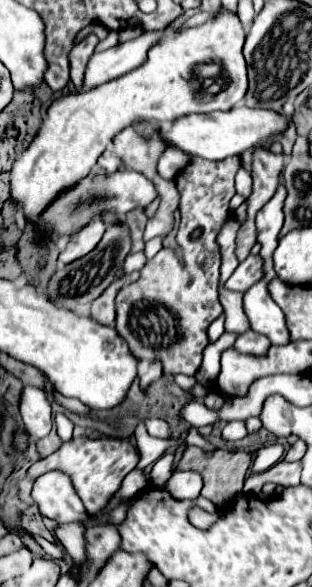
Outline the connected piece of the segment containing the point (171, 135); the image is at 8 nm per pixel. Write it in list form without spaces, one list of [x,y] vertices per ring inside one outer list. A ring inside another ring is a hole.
[[[234,106],[228,112],[210,112],[210,114],[188,114],[180,116],[170,124],[168,130],[160,130],[156,136],[162,144],[170,144],[180,148],[190,156],[200,156],[208,160],[224,160],[230,156],[238,156],[248,148],[254,148],[268,138],[276,138],[282,130],[286,130],[288,122],[282,114],[272,110],[248,108],[248,106]]]

